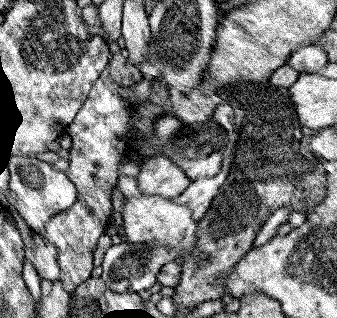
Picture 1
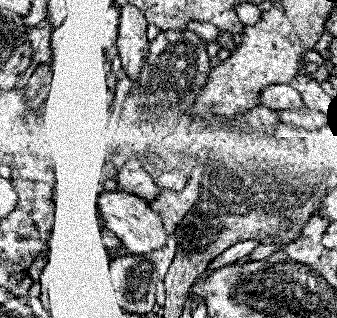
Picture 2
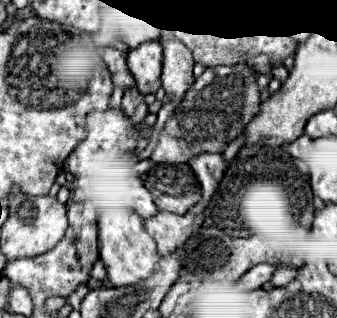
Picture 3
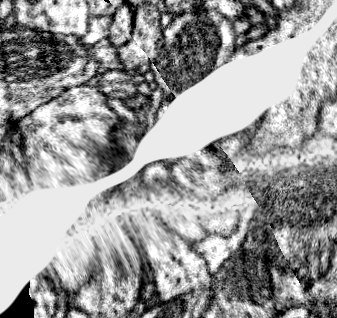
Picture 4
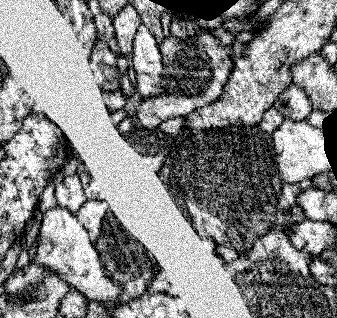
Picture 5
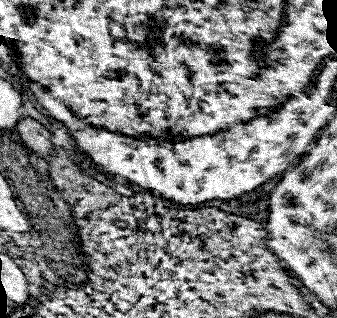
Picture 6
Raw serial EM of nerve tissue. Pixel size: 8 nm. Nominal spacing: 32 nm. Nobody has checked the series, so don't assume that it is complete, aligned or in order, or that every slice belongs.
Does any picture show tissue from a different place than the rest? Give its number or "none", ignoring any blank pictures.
6

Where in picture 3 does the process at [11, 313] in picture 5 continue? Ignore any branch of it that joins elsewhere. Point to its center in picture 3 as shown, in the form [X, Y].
[112, 317]

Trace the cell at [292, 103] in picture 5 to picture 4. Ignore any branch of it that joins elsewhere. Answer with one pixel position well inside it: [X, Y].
[336, 119]

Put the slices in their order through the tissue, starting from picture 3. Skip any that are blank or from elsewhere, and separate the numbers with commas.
3, 2, 4, 1, 5

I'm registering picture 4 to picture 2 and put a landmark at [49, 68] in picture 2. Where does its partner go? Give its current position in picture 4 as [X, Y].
[123, 72]

